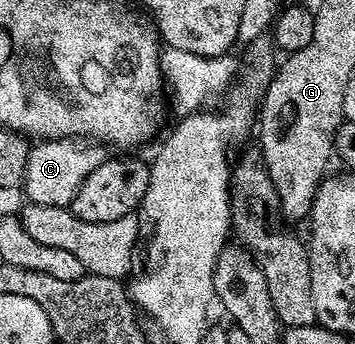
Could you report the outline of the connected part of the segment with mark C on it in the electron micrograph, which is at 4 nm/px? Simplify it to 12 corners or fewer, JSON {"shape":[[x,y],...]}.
{"shape":[[90,138],[44,140],[21,187],[40,206],[69,208],[107,158]]}

